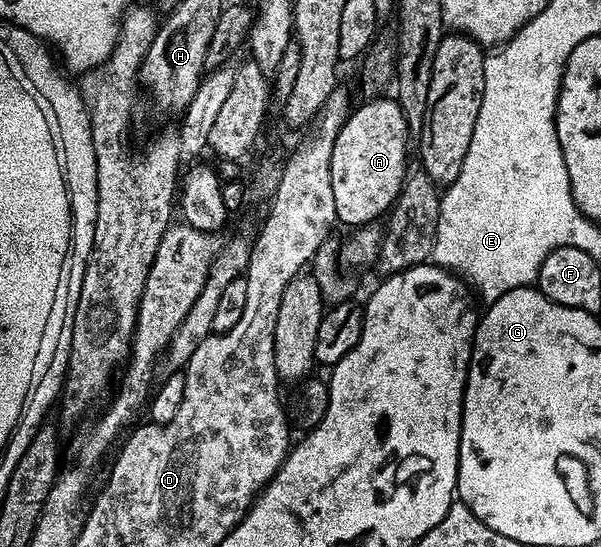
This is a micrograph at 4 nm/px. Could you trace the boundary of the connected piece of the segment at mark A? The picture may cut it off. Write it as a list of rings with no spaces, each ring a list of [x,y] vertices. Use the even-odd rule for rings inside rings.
[[[370,97],[351,110],[350,116],[346,118],[346,124],[340,129],[340,133],[336,137],[336,145],[332,145],[332,193],[336,200],[336,213],[338,214],[338,223],[344,225],[347,223],[347,228],[355,229],[362,227],[368,223],[381,220],[383,216],[389,212],[390,208],[394,206],[398,199],[398,194],[402,192],[402,185],[406,181],[408,168],[406,168],[406,146],[411,146],[411,139],[409,137],[408,127],[405,123],[404,113],[400,109],[397,98],[390,97],[390,99],[382,99],[386,97]]]

